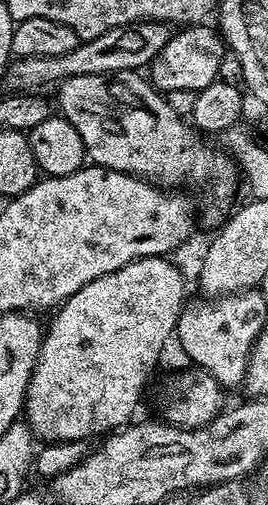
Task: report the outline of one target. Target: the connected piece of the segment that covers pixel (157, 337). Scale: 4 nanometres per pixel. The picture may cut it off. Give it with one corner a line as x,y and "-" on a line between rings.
158,255
146,257
145,259
134,259
126,265
122,265
122,269
114,269
114,273
106,273
102,277
82,285
82,289
78,289
78,293
74,293
65,303
60,304
58,310
53,314
57,315
53,317
52,324
48,327
48,332
45,335
43,332
40,339
38,361
34,365
34,373
24,398
23,414
26,416
26,422
31,427
32,432
41,440
53,443
74,442
76,439
87,440
89,438
88,435
101,434
100,436
103,436
105,433
123,428
133,418
131,415
135,413
136,406
140,403
140,394
143,393
144,386
147,385
148,378
151,377
152,370
155,369
156,362
159,361
160,354
163,353
168,339
170,343
170,340
173,338
176,322
186,302
186,296
184,296
184,275
171,263
172,261
171,258

